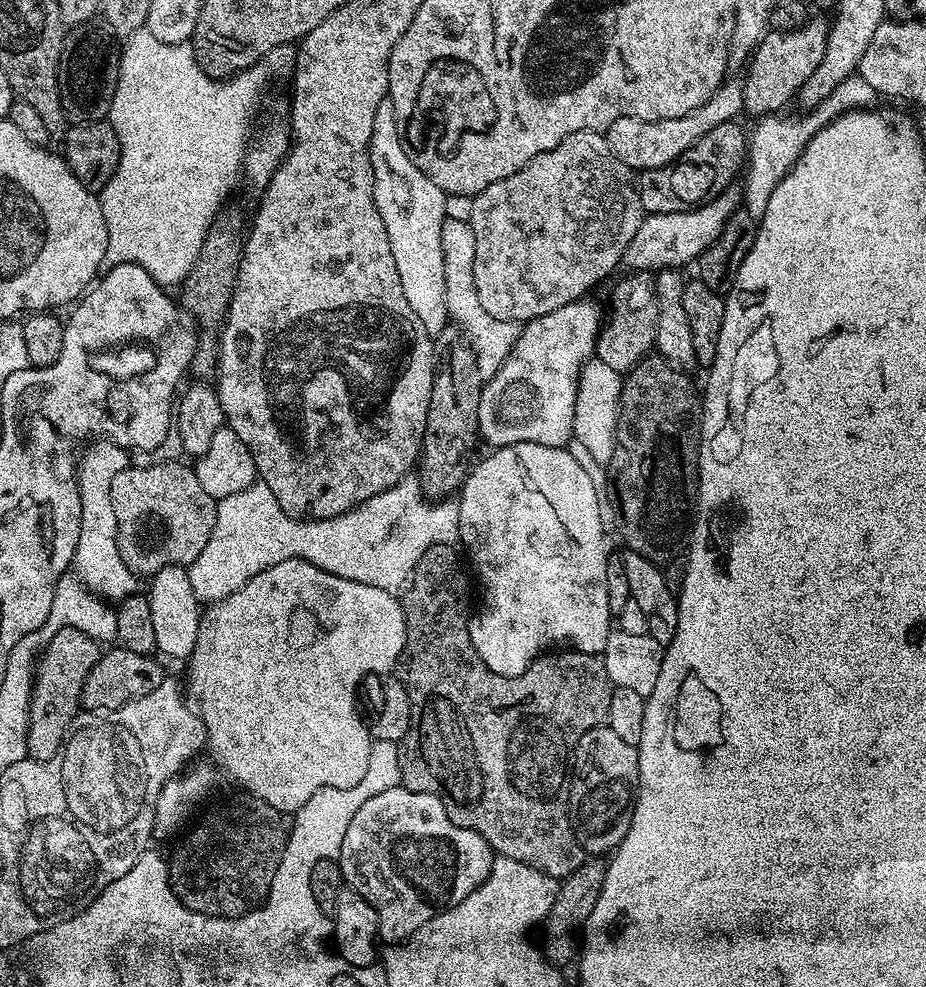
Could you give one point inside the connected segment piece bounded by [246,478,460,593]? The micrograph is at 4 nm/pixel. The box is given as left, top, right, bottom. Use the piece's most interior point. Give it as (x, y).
(378, 543)

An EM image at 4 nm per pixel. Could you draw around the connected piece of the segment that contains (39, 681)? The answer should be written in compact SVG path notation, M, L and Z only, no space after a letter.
M60 628L58 634L50 638L36 661L36 680L32 683L28 719L28 756L31 759L49 760L59 754L73 727L76 711L81 711L82 686L101 655L101 645L77 628Z

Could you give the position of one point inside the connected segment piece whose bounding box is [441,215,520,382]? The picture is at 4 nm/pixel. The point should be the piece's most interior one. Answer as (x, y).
(491, 339)

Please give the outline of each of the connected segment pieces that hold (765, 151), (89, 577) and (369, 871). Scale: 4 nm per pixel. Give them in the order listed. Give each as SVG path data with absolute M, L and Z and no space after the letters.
M858 74L850 75L846 82L840 82L818 102L816 107L805 111L801 120L795 120L788 114L773 114L762 116L755 121L756 129L750 132L748 141L748 159L746 161L746 171L743 173L744 188L742 187L742 208L753 216L757 222L766 214L766 202L770 202L770 194L786 178L786 174L798 162L798 158L808 147L815 132L821 132L831 120L836 120L845 112L853 110L864 110L869 107L872 99L877 99L877 92L872 89L870 82L866 82Z
M111 442L96 444L80 460L80 469L75 469L74 483L80 487L82 498L82 530L76 547L74 561L75 575L97 596L104 597L109 602L121 602L128 596L139 593L141 581L136 573L122 562L122 554L116 541L116 519L114 506L110 502L110 486L114 478L123 468L129 467L130 456L120 445Z
M401 786L382 790L382 794L374 794L374 798L370 798L370 802L365 802L358 809L358 814L354 814L354 819L350 821L350 827L346 829L346 838L342 838L342 850L338 857L338 863L343 883L347 887L353 888L358 894L362 894L362 898L366 898L366 902L370 902L370 906L374 906L379 939L385 945L391 946L407 940L426 922L430 922L430 918L434 918L446 908L453 908L458 902L462 902L462 898L466 898L466 894L478 890L478 886L482 886L482 882L490 874L493 859L492 847L480 835L474 830L466 830L462 826L454 826L454 822L450 822L450 818L437 796L425 792L415 792Z

